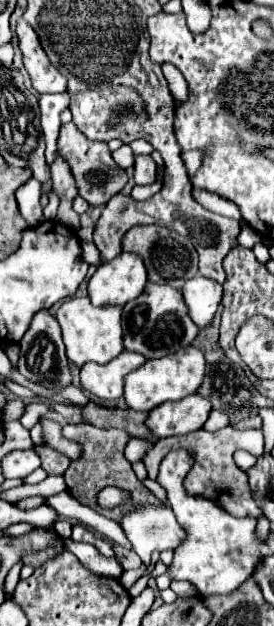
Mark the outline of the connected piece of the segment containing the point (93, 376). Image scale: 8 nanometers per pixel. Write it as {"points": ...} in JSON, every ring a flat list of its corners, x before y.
{"points":[[124,350,118,358,106,364,88,362,86,366,82,366,80,380,84,390,92,392,98,398,120,398,124,394,124,376,142,366,144,362,146,358,142,354]]}

